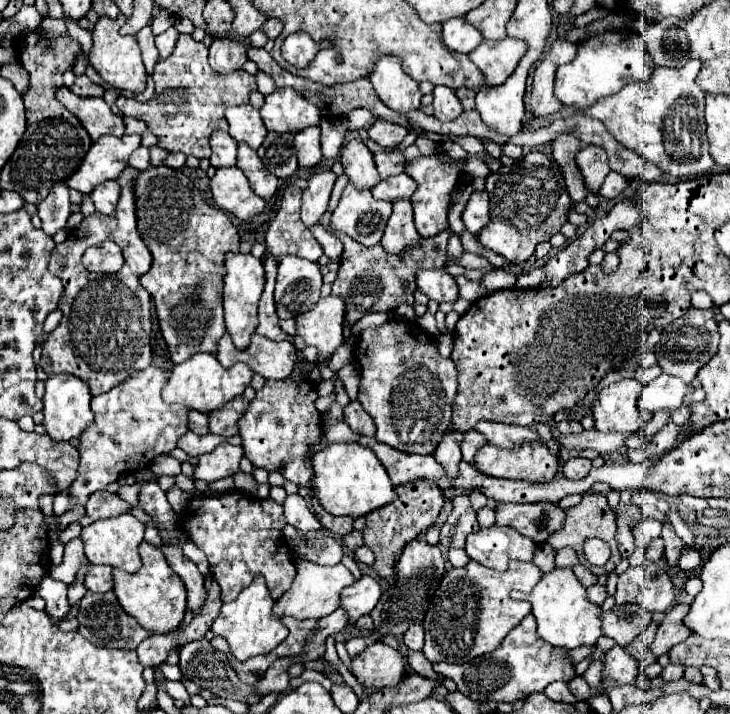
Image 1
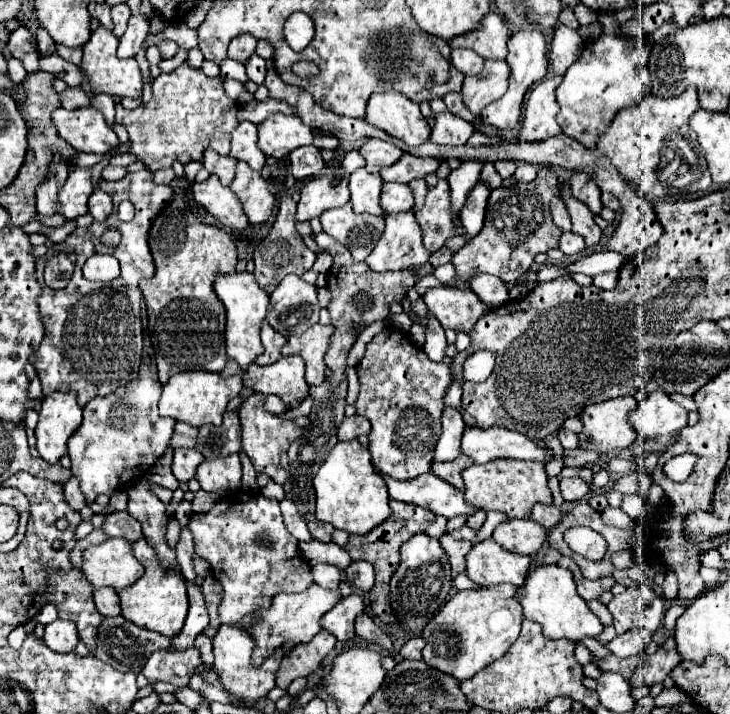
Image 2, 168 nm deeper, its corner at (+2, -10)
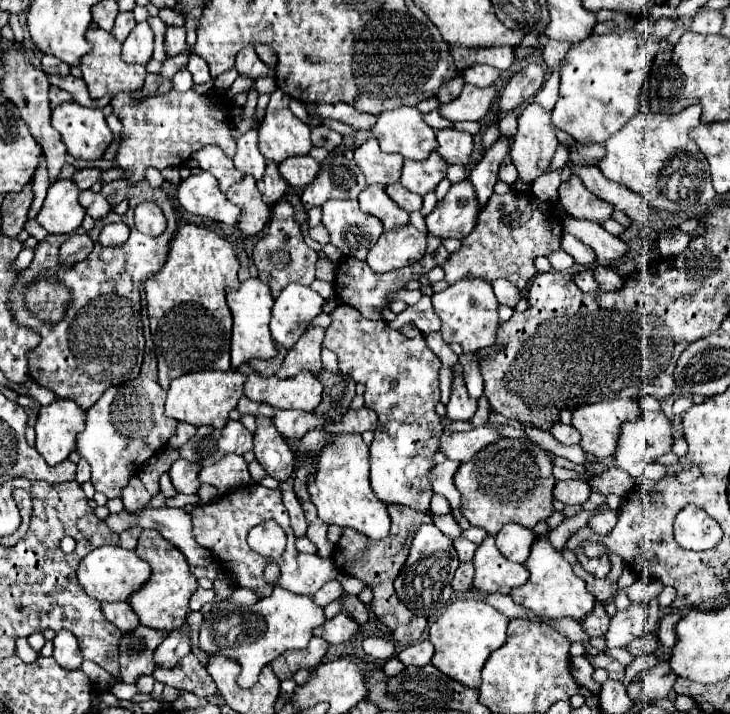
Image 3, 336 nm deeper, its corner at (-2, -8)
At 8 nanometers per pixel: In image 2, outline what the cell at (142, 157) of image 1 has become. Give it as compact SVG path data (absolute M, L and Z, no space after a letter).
M108 165L104 171L102 171L102 179L104 181L118 181L126 175L126 167L114 167L114 165Z

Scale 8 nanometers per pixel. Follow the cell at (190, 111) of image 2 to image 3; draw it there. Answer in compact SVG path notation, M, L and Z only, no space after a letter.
M188 89L186 93L170 91L134 101L126 93L118 93L110 101L114 113L122 123L122 145L116 153L116 167L124 169L124 179L138 183L144 179L148 167L164 169L168 165L180 167L186 159L204 145L218 145L228 157L236 153L236 141L232 137L232 117L226 99L216 99L210 93L198 93Z

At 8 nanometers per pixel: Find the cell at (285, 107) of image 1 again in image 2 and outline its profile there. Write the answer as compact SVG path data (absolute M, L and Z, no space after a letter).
M276 113L266 117L266 121L258 125L258 147L268 157L282 159L290 151L310 143L312 143L312 129L306 127L298 117Z

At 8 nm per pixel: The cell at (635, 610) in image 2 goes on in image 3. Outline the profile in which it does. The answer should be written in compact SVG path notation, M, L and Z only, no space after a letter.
M630 603L628 609L616 611L616 615L610 621L610 629L606 633L606 645L626 647L632 639L644 633L644 621L646 621L646 605L642 603Z

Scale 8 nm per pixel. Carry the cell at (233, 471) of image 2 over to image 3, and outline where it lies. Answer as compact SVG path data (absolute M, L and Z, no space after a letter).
M226 455L222 461L202 467L200 481L216 487L220 493L230 493L250 483L248 463L242 455Z

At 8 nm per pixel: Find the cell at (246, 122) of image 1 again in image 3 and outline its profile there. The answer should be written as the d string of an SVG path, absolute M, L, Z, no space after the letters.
M250 129L238 139L238 151L234 155L234 165L244 173L252 175L256 181L262 179L266 159L258 149L258 131Z

